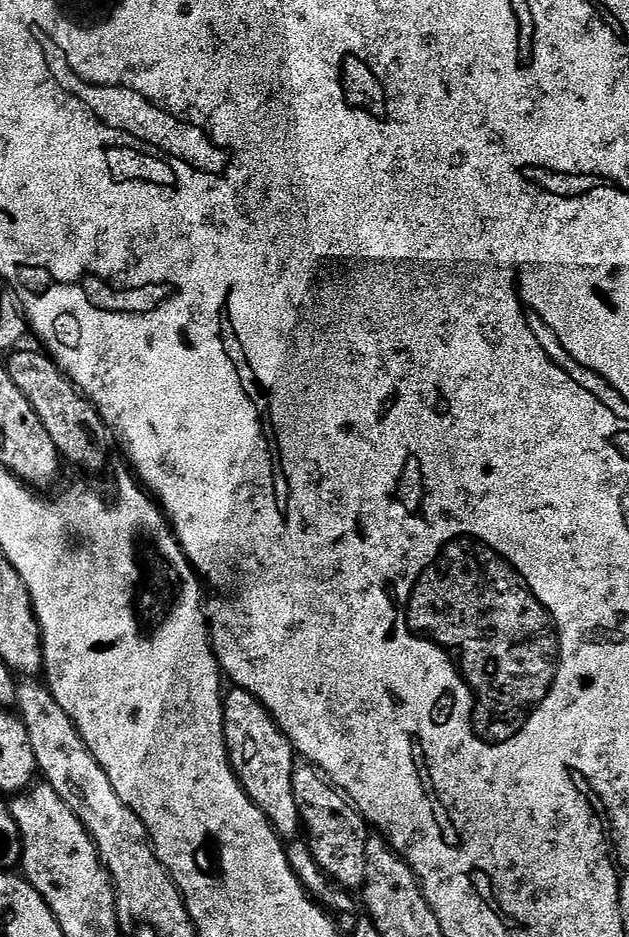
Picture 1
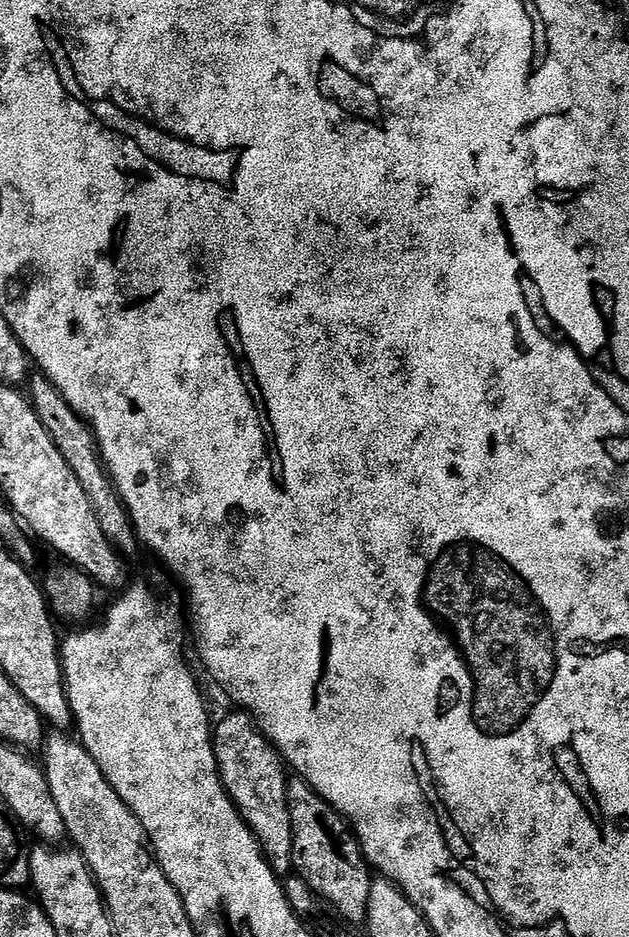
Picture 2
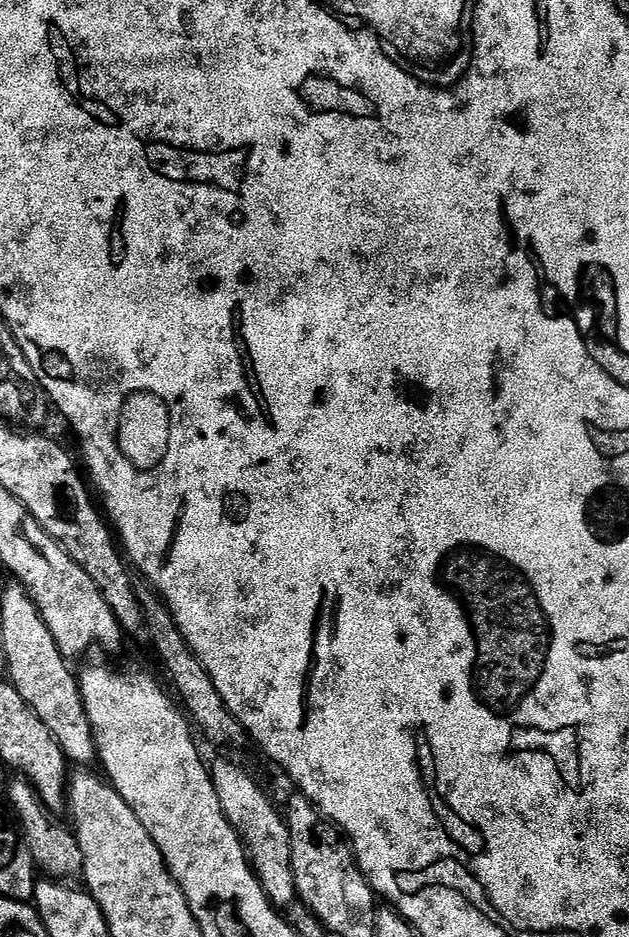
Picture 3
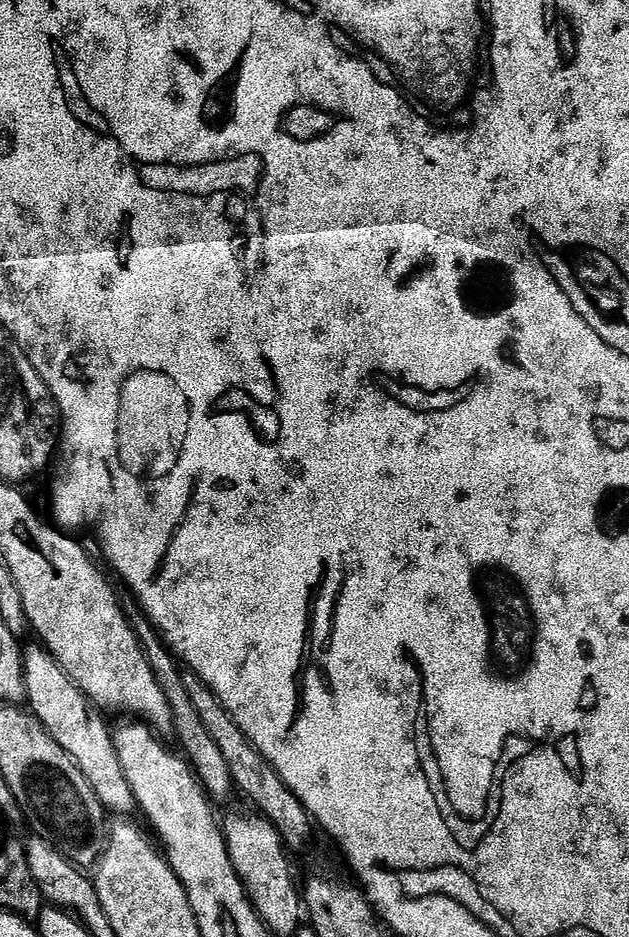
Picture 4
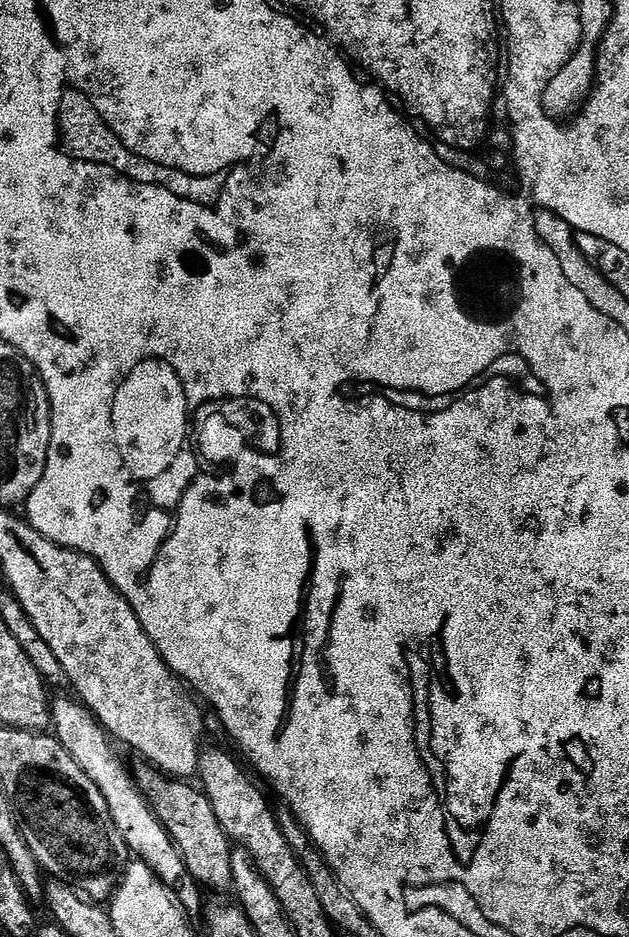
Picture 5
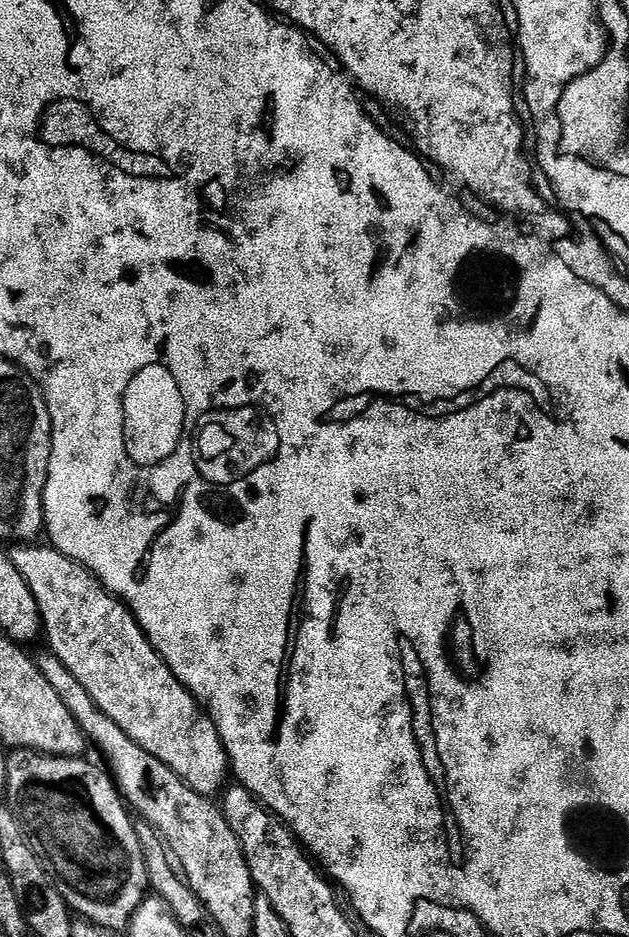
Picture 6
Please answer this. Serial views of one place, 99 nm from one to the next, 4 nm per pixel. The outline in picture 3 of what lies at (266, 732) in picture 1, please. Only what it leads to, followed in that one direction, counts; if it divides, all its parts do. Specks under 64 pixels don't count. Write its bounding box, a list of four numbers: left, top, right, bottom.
[210,754,298,910]

